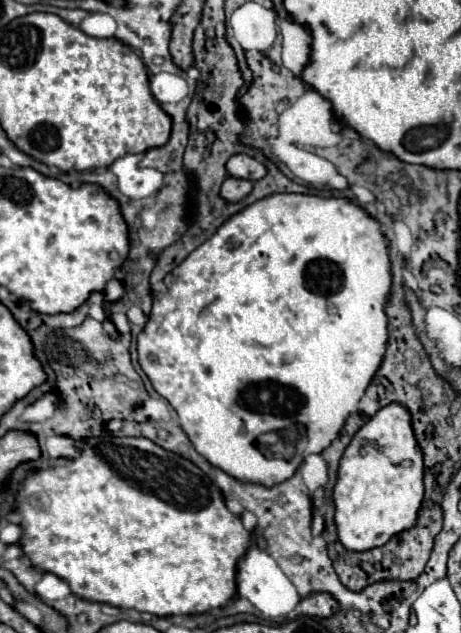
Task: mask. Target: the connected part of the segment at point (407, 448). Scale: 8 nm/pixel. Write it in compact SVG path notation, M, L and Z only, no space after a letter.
M391 402L381 408L347 446L333 490L335 524L347 550L371 550L417 524L423 508L423 452L413 434L407 406Z

